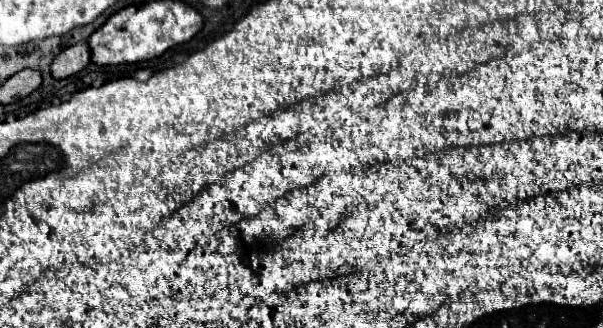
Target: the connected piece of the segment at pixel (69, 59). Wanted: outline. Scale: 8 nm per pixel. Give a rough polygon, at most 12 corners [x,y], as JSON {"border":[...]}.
{"border":[[85,42],[65,48],[51,62],[51,76],[61,80],[89,64]]}

